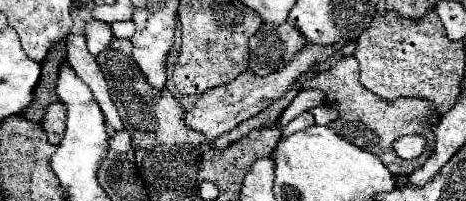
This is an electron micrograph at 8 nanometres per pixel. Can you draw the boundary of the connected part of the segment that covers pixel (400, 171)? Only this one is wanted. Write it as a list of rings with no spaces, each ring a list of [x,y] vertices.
[[[346,57],[340,59],[330,71],[320,73],[312,79],[304,79],[302,87],[304,89],[320,89],[326,95],[326,105],[338,111],[338,119],[332,121],[328,127],[342,139],[350,141],[352,145],[380,157],[380,161],[394,173],[394,175],[410,175],[414,169],[418,169],[424,161],[426,155],[422,153],[422,157],[418,159],[402,159],[396,155],[396,151],[392,149],[392,143],[404,135],[422,135],[426,139],[426,149],[424,151],[432,151],[434,147],[434,127],[438,125],[438,115],[432,115],[428,105],[430,101],[422,101],[422,99],[382,99],[378,95],[374,95],[372,91],[368,91],[360,81],[360,67],[356,57]]]

